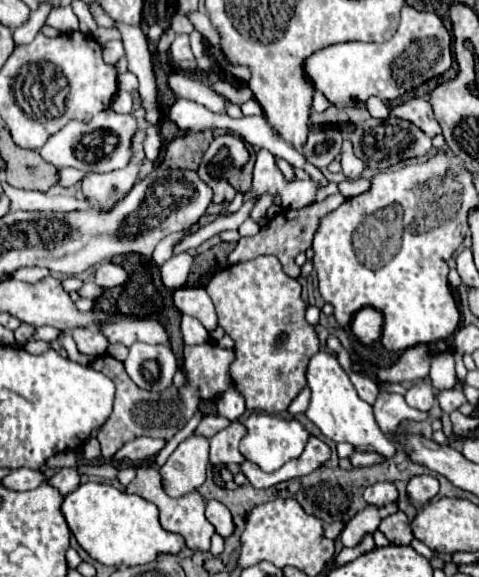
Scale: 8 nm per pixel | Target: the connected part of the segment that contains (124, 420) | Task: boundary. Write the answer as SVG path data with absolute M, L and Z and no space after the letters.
M203 343L203 345L185 345L187 355L187 383L183 387L169 385L165 391L153 393L137 387L129 375L125 373L123 363L119 363L111 355L99 355L93 363L89 363L91 369L105 373L117 387L115 391L115 409L111 417L105 421L105 425L99 429L99 443L105 459L111 459L127 441L137 439L141 435L159 437L159 439L171 439L177 431L183 429L185 423L197 413L197 407L205 399L213 399L221 393L225 393L229 387L233 387L233 381L229 379L229 367L233 363L233 351L219 347L217 343Z

